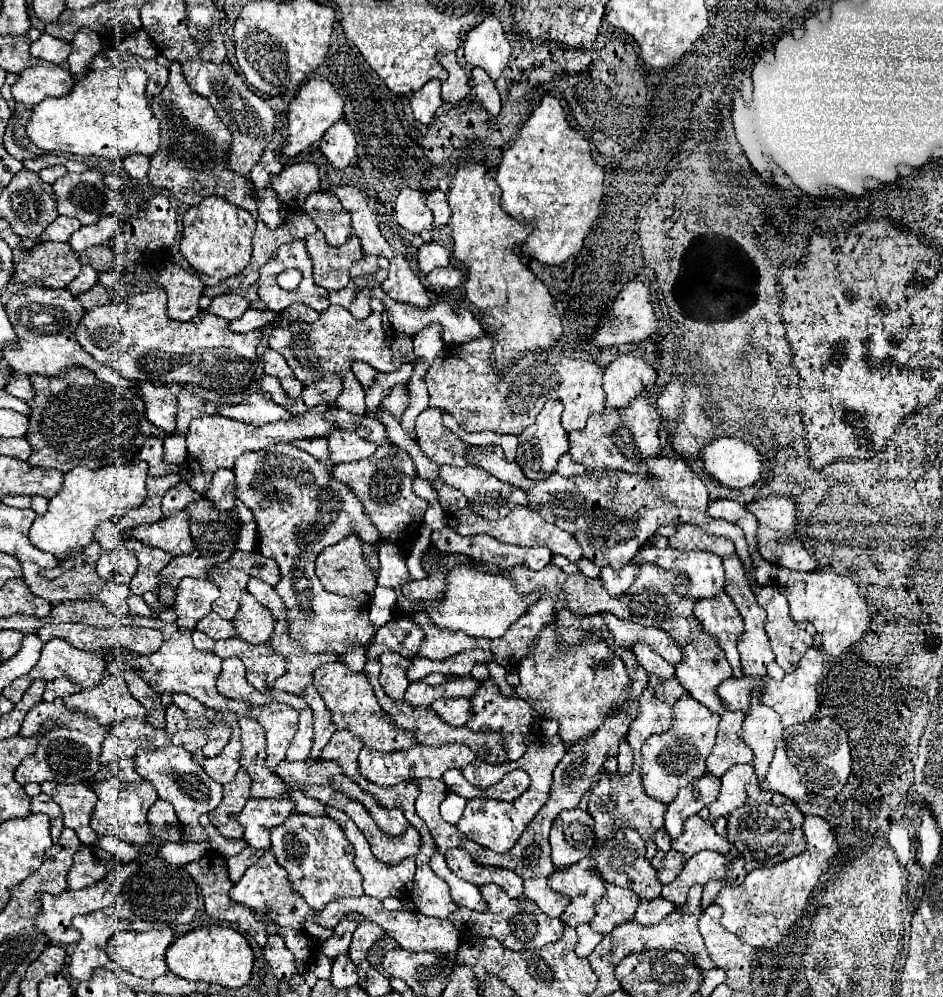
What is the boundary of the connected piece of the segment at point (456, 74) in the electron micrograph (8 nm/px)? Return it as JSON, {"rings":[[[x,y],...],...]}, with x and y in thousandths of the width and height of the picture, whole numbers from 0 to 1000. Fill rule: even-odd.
{"rings":[[[468,52],[463,58],[468,60],[468,64],[476,72],[476,78],[468,86],[470,100],[472,102],[487,102],[487,100],[495,98],[497,92],[499,92],[499,88],[497,88],[497,74],[485,62],[485,54],[483,52]]]}

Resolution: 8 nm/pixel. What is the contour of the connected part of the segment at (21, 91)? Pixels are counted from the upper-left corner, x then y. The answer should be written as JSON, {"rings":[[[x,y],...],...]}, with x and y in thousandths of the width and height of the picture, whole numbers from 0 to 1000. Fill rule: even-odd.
{"rings":[[[41,60],[37,66],[22,70],[18,82],[12,86],[14,98],[27,106],[41,104],[48,96],[69,96],[80,84],[80,78],[60,64]]]}

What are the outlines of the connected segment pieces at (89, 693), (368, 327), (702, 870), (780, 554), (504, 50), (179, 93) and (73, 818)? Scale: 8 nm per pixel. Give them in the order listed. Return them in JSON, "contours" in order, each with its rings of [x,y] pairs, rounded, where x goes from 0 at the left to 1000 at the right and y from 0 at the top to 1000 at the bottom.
{"contours":[[[[113,674],[103,690],[90,690],[67,700],[71,710],[86,712],[103,720],[105,726],[126,726],[135,720],[154,720],[154,710],[137,698],[130,674]]],[[[351,307],[349,311],[340,313],[332,325],[292,325],[285,337],[285,349],[302,357],[304,365],[321,385],[330,385],[347,373],[364,377],[364,393],[357,399],[357,407],[374,415],[387,415],[387,391],[372,371],[374,363],[389,363],[402,373],[417,373],[425,367],[425,361],[417,359],[417,351],[408,343],[404,315],[393,313],[391,319],[379,321],[362,307]]],[[[748,853],[731,861],[722,877],[714,885],[703,889],[701,899],[714,905],[716,909],[722,909],[726,907],[729,895],[735,887],[750,887],[752,883],[769,881],[773,889],[782,889],[782,887],[788,887],[790,879],[792,879],[790,861],[786,857],[775,855],[775,859],[771,861],[769,857]]],[[[815,495],[811,499],[805,499],[796,506],[792,506],[794,514],[799,514],[805,522],[803,532],[803,546],[807,558],[824,568],[835,568],[839,572],[869,572],[869,562],[862,554],[854,554],[849,550],[849,542],[845,542],[845,506],[839,497],[824,497]]],[[[516,16],[508,26],[504,26],[491,46],[493,62],[512,68],[523,80],[527,80],[542,58],[542,44],[536,38],[533,24],[527,16]]],[[[181,62],[179,82],[169,96],[160,98],[160,110],[162,110],[164,118],[169,120],[169,126],[171,126],[171,146],[169,146],[166,154],[160,156],[160,164],[158,164],[158,173],[156,173],[158,183],[164,189],[173,189],[173,191],[181,193],[190,203],[194,203],[198,207],[209,207],[222,197],[236,197],[243,203],[251,205],[253,209],[264,211],[270,217],[273,205],[266,199],[268,189],[264,189],[264,185],[260,183],[258,177],[251,177],[247,171],[241,169],[241,152],[243,152],[243,146],[245,146],[245,132],[234,122],[234,118],[230,116],[230,112],[226,110],[222,100],[217,100],[215,96],[211,96],[209,92],[205,92],[200,88],[200,84],[196,82],[196,78],[192,74],[190,62]]],[[[46,784],[43,794],[54,798],[67,812],[67,824],[71,830],[77,830],[88,847],[103,847],[105,837],[97,830],[97,816],[103,806],[103,796],[90,786],[60,786]]]]}

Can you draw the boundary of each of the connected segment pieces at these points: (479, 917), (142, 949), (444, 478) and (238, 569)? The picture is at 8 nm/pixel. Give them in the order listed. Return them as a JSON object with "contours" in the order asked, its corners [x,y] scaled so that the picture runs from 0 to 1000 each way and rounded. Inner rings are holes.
{"contours":[[[[514,887],[508,891],[510,899],[516,905],[516,913],[514,915],[504,915],[504,913],[495,913],[485,909],[485,913],[480,915],[480,919],[476,919],[476,925],[487,933],[487,937],[491,939],[491,935],[495,939],[523,939],[527,941],[536,951],[542,953],[557,953],[557,951],[574,951],[578,947],[591,945],[597,939],[597,931],[599,927],[595,925],[595,921],[582,921],[578,919],[569,907],[565,907],[565,903],[561,901],[540,901],[536,899],[536,895],[531,891],[527,891],[527,887]]],[[[158,933],[158,935],[124,935],[116,941],[113,957],[130,973],[164,983],[179,971],[175,967],[175,953],[186,943],[183,933]]],[[[466,467],[466,481],[489,491],[497,502],[497,510],[502,510],[502,514],[506,514],[508,518],[514,518],[519,522],[533,520],[544,512],[544,508],[548,508],[548,506],[557,508],[561,504],[557,493],[552,493],[552,489],[544,489],[542,485],[536,485],[536,483],[519,477],[519,473],[514,473],[514,469],[510,469],[510,467],[493,467],[493,469]]],[[[249,552],[241,564],[230,566],[230,570],[222,574],[222,582],[228,584],[234,592],[234,598],[226,604],[226,612],[234,620],[245,622],[249,618],[249,614],[253,612],[256,594],[260,592],[262,582],[266,578],[277,580],[287,588],[292,588],[294,582],[298,582],[294,564],[290,560],[277,558],[277,554]]]]}

